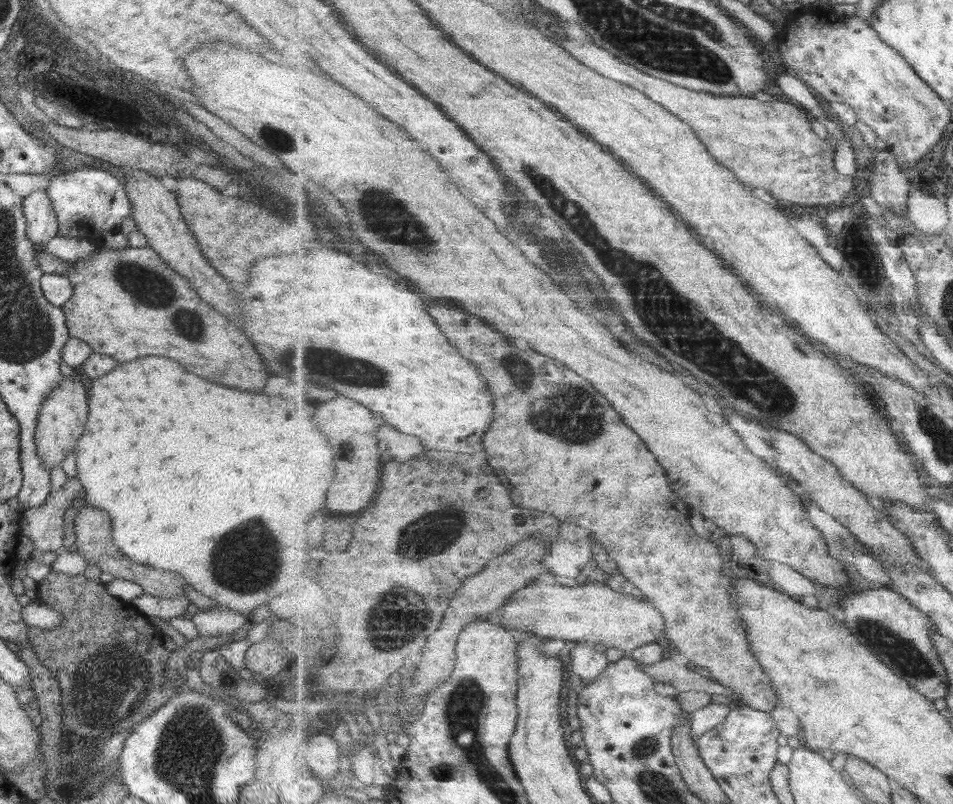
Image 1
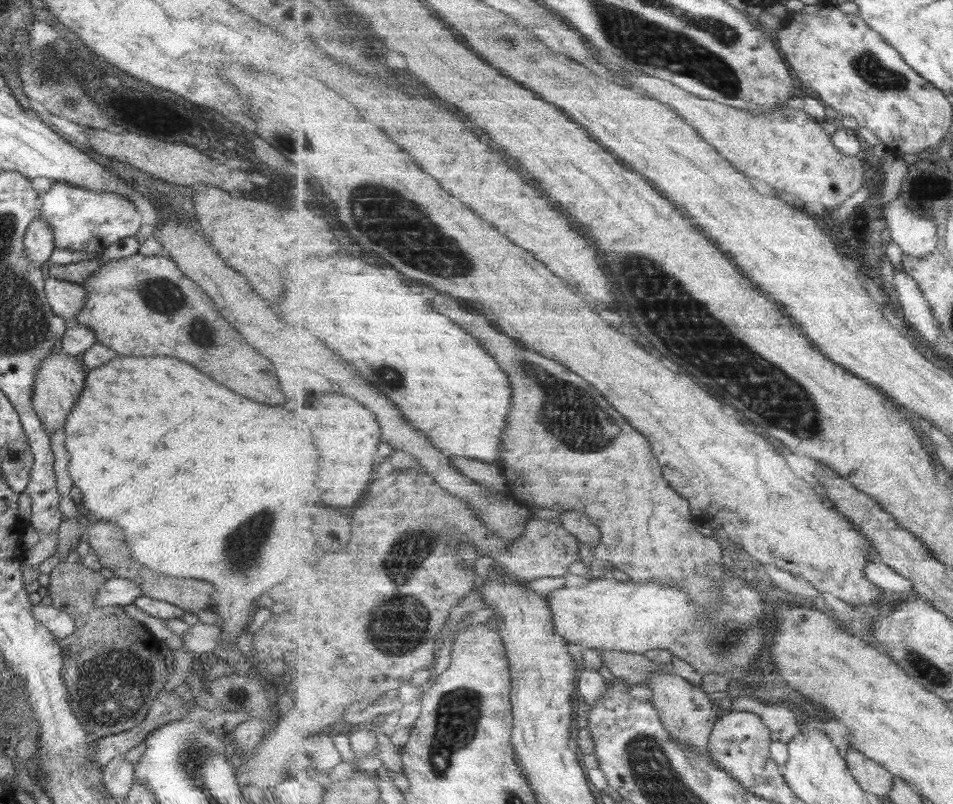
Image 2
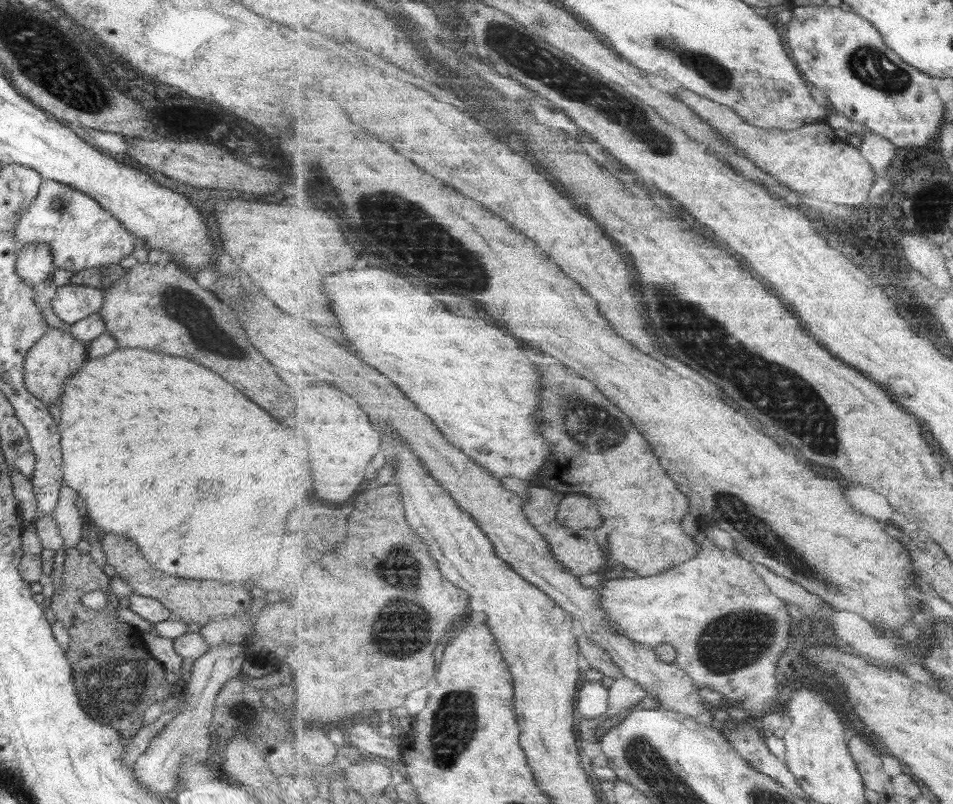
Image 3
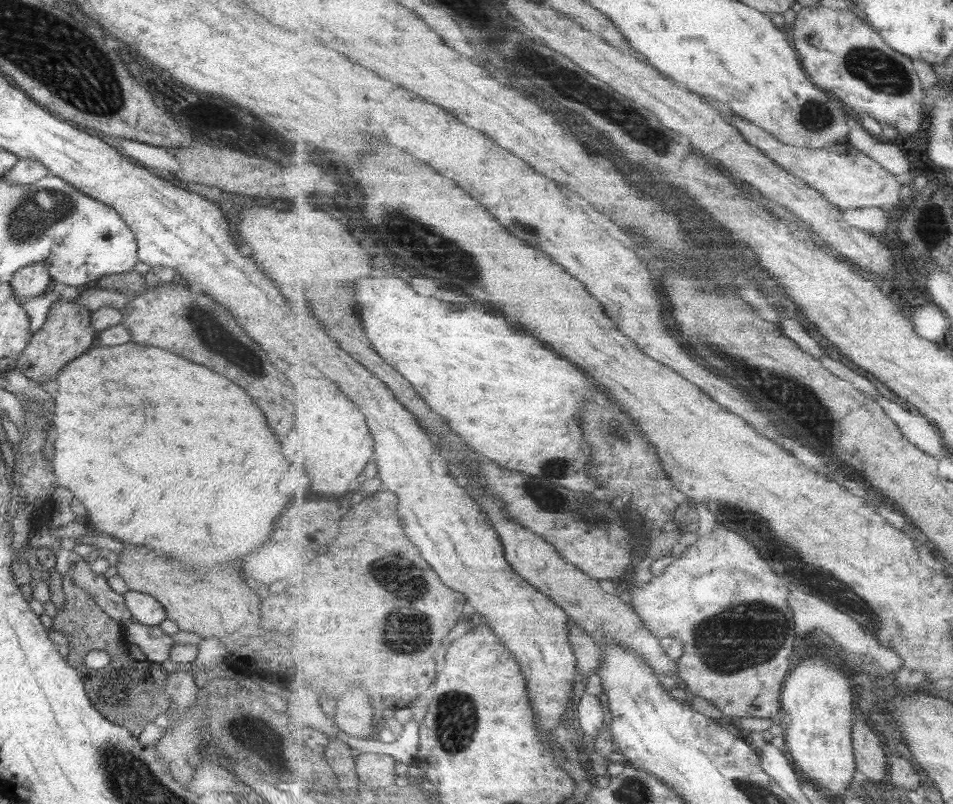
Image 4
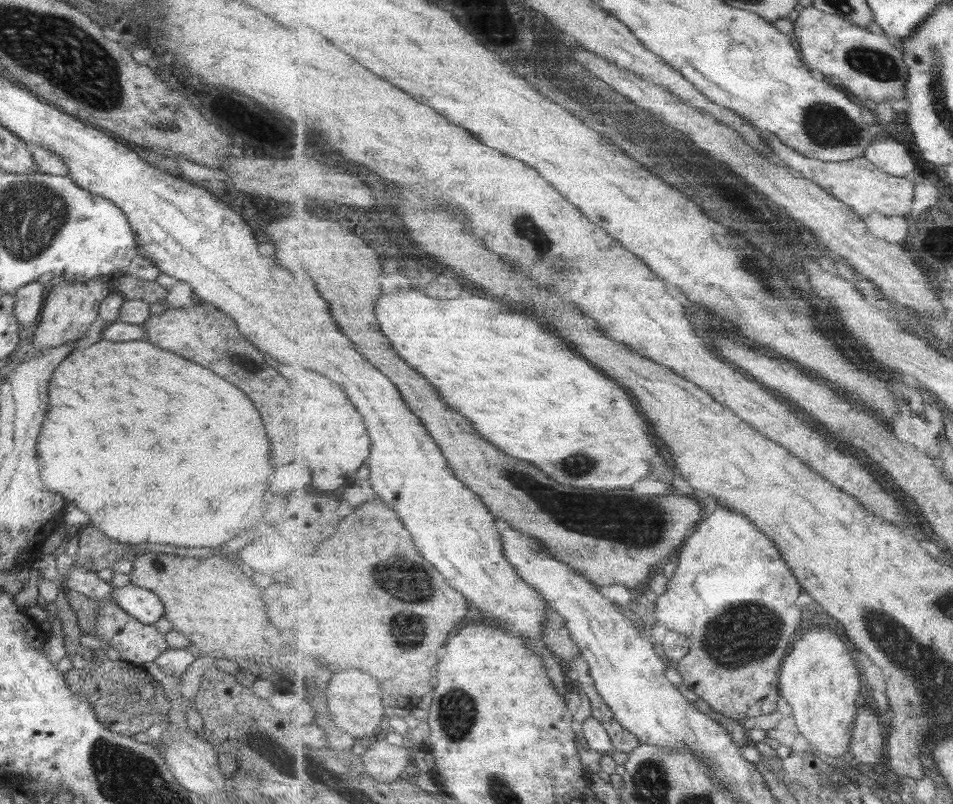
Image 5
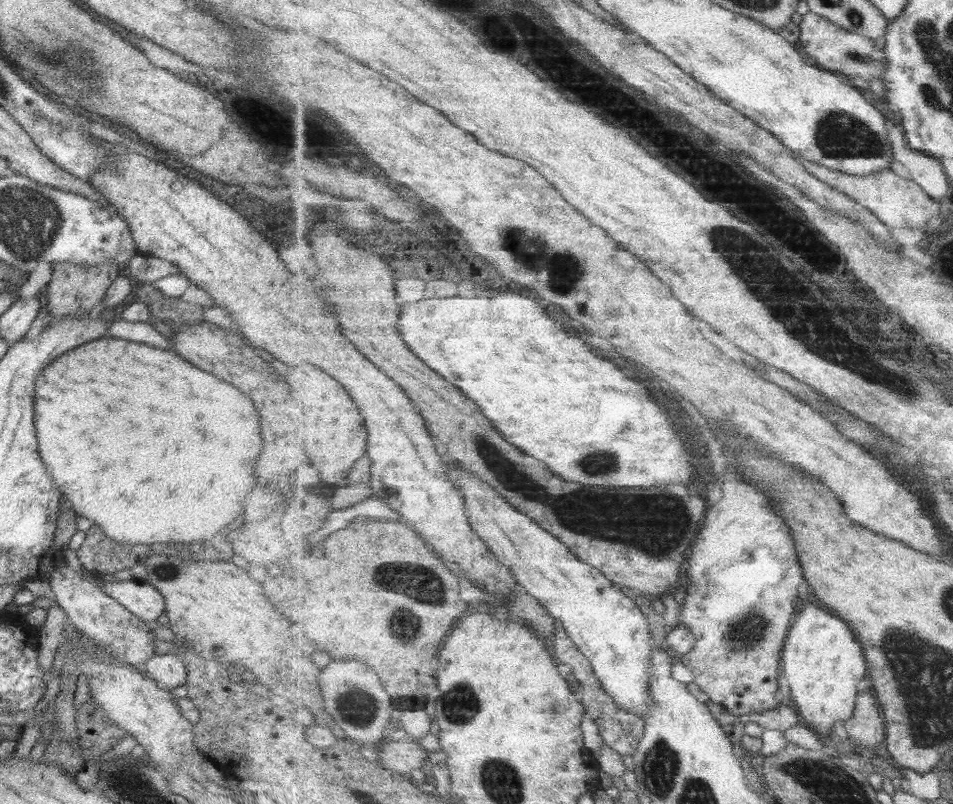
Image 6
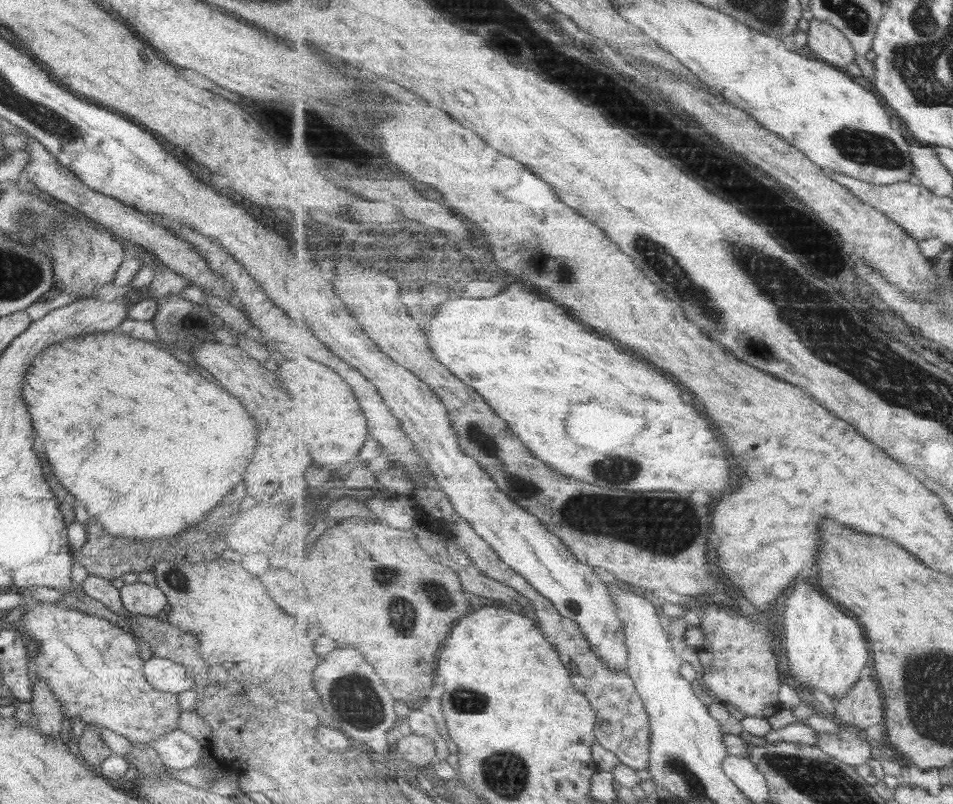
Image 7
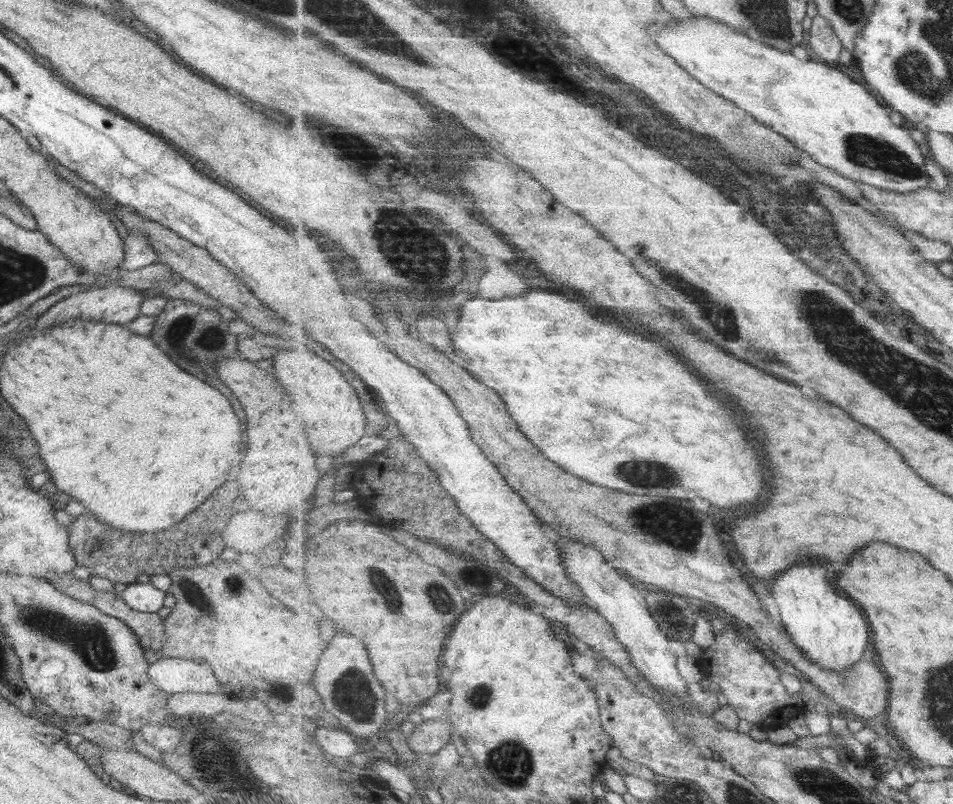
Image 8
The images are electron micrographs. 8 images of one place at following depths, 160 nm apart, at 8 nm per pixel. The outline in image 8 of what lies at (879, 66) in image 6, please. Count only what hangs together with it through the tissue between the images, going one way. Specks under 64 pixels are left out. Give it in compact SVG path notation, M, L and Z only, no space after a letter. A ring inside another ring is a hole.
M813 12L808 46L821 62L834 65L839 60L844 46L837 35L828 18Z

